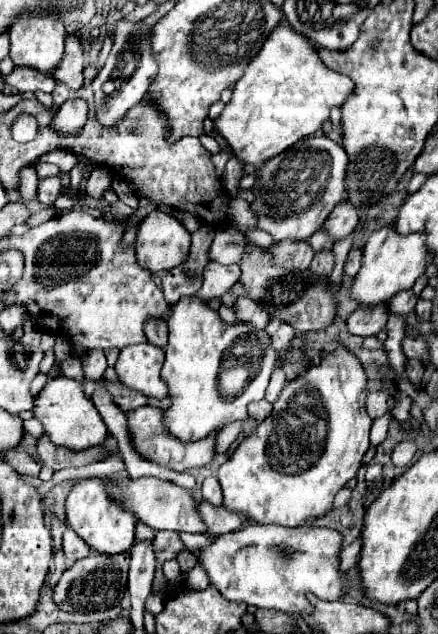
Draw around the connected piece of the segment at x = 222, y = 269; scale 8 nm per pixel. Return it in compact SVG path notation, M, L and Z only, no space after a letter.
M210 261L208 267L204 269L204 283L194 297L200 301L222 297L238 281L238 277L240 277L238 265L220 265Z

